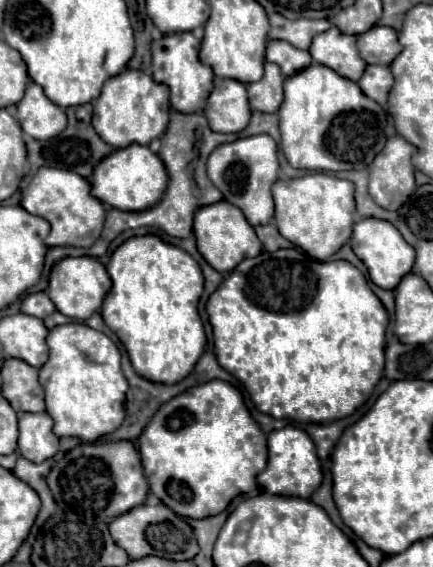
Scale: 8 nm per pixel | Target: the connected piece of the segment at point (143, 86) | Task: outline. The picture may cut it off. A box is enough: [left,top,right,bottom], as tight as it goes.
[93,70,169,148]

